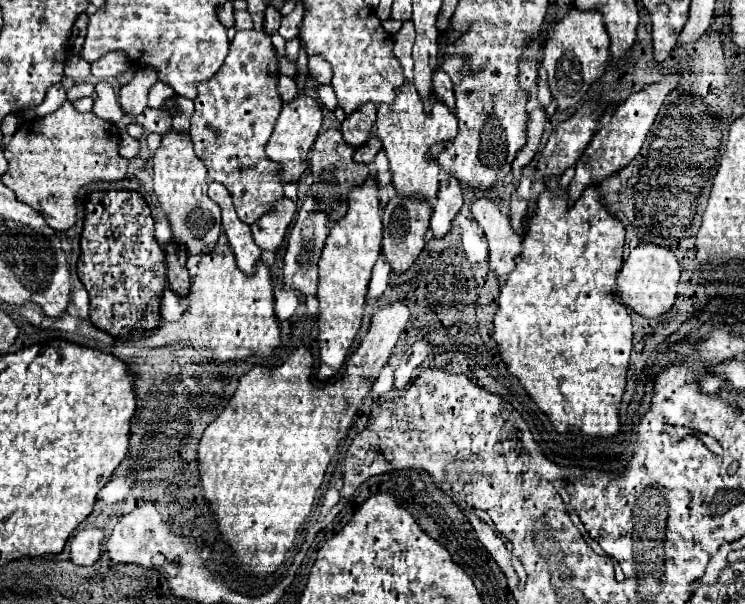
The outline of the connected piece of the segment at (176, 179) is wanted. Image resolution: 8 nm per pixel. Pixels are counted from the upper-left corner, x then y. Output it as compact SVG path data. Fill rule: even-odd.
M174 130L164 134L160 148L154 152L152 164L154 164L154 192L170 222L174 240L186 248L188 256L212 252L212 246L216 246L218 236L222 232L220 206L212 202L206 194L208 188L206 168L204 162L198 160L190 136L178 134Z

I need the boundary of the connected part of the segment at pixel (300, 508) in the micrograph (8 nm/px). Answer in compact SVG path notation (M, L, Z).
M404 302L380 306L360 348L348 358L342 378L332 378L328 382L318 382L312 378L312 352L308 348L294 350L282 366L272 370L266 366L254 366L246 376L240 378L238 390L224 412L204 430L196 450L200 486L206 502L210 504L210 512L218 524L222 540L234 552L238 564L248 568L250 576L266 578L284 562L286 552L294 544L298 526L312 510L316 490L324 480L330 458L352 426L354 414L360 410L380 370L388 362L388 356L404 332L408 318L410 308Z

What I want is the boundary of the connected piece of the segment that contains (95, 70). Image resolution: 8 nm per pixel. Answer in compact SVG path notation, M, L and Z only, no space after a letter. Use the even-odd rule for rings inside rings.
M108 52L106 56L102 56L100 60L94 60L90 66L92 74L106 80L106 78L114 78L120 72L126 72L130 68L126 54L122 52Z

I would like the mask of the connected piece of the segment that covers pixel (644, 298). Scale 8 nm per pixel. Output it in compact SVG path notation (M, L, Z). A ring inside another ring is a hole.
M640 244L630 252L624 260L624 266L616 280L616 292L626 306L630 306L636 314L644 318L658 318L674 306L676 300L676 286L680 278L680 264L670 248L656 246L656 244Z

